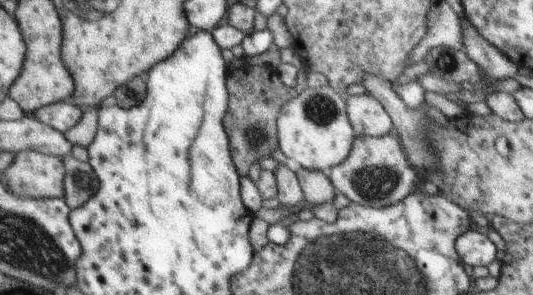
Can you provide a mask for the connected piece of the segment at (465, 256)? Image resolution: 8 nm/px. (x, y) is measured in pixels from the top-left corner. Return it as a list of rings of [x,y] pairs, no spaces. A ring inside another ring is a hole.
[[[468,230],[461,234],[456,239],[455,247],[463,264],[470,266],[488,266],[497,254],[496,246],[488,235],[476,230]]]

